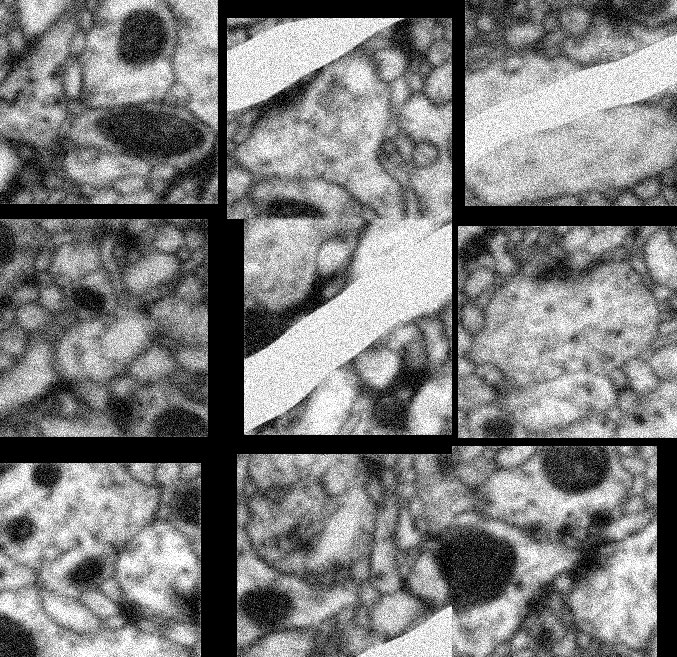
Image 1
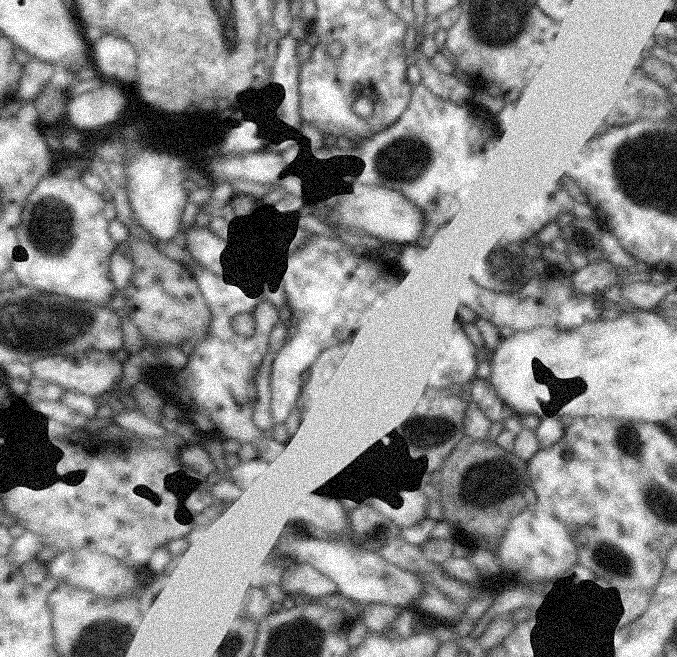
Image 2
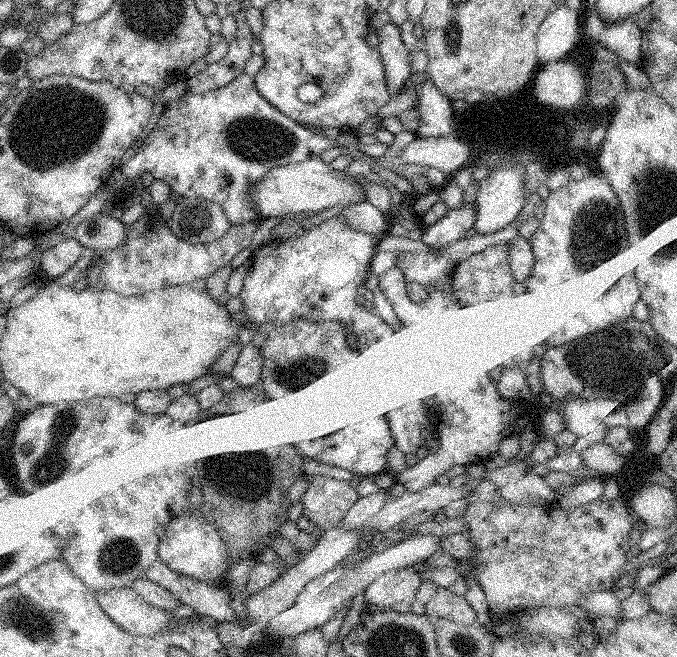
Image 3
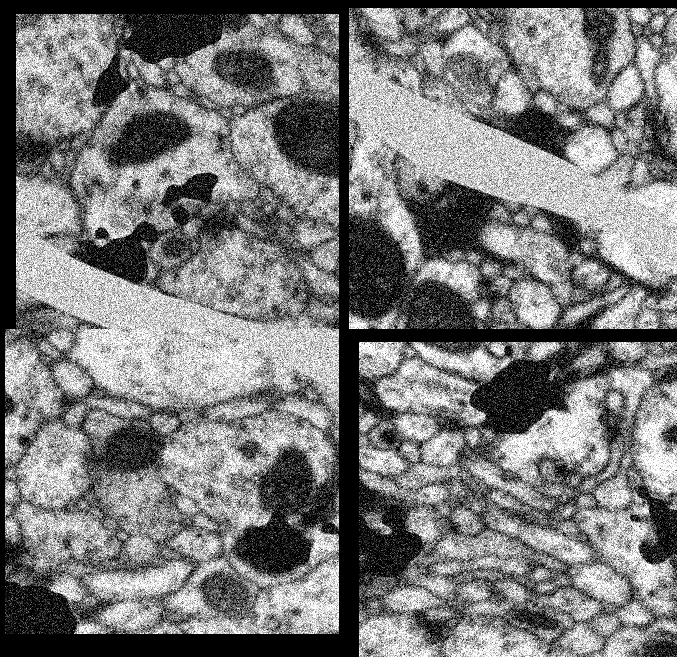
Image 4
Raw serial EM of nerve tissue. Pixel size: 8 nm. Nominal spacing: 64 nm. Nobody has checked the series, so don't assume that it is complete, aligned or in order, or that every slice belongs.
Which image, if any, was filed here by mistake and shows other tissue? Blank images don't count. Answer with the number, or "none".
none

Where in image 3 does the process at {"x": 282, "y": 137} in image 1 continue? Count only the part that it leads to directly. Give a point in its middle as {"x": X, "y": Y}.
{"x": 316, "y": 275}

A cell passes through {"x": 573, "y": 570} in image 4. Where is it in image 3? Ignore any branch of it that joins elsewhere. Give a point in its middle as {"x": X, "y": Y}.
{"x": 399, "y": 585}

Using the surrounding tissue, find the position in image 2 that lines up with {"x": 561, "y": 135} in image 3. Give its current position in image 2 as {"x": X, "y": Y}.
{"x": 98, "y": 147}

